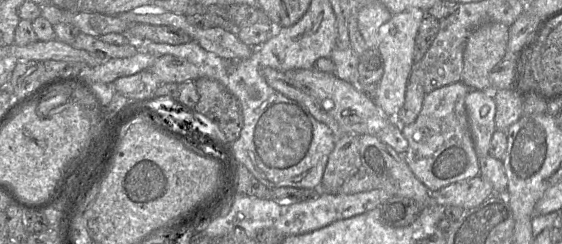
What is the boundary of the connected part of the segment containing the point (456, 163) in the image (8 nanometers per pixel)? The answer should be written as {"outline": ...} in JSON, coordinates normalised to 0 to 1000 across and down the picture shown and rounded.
{"outline":[[[817,332],[756,385],[740,492],[714,520],[728,590],[719,635],[721,660],[765,787],[854,717],[827,439],[831,377],[833,352]]]}

